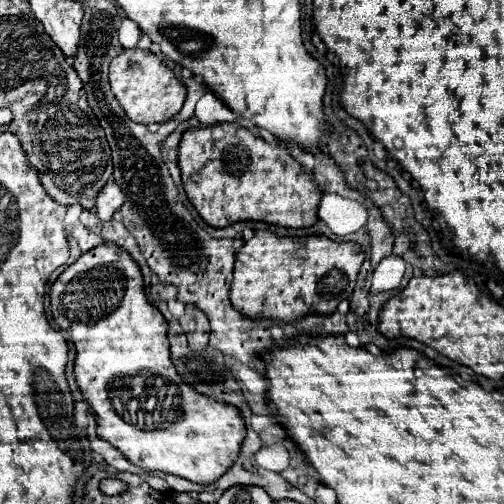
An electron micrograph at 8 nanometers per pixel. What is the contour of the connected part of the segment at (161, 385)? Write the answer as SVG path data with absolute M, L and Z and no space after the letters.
M104 243L68 265L52 285L50 301L54 321L60 327L68 327L76 347L74 375L84 401L96 413L100 439L112 443L144 471L164 471L194 483L212 483L234 465L246 437L242 413L234 405L198 393L180 379L170 359L168 323L158 307L148 303L140 267L122 247Z

